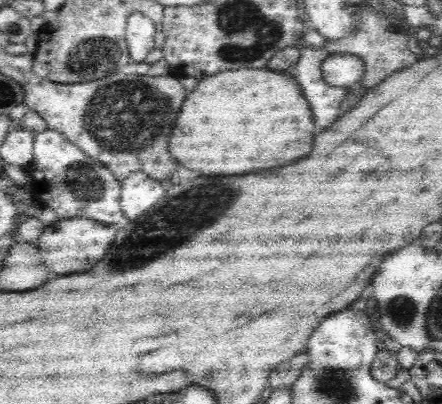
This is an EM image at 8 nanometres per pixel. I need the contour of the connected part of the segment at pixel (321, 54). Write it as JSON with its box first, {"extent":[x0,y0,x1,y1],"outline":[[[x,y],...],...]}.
{"extent":[288,46,350,129],"outline":[[[300,46],[299,63],[288,70],[312,105],[314,119],[322,129],[336,123],[336,119],[340,117],[340,105],[347,99],[347,92],[350,91],[344,87],[333,87],[324,80],[322,67],[328,56],[324,48],[313,50]]]}

